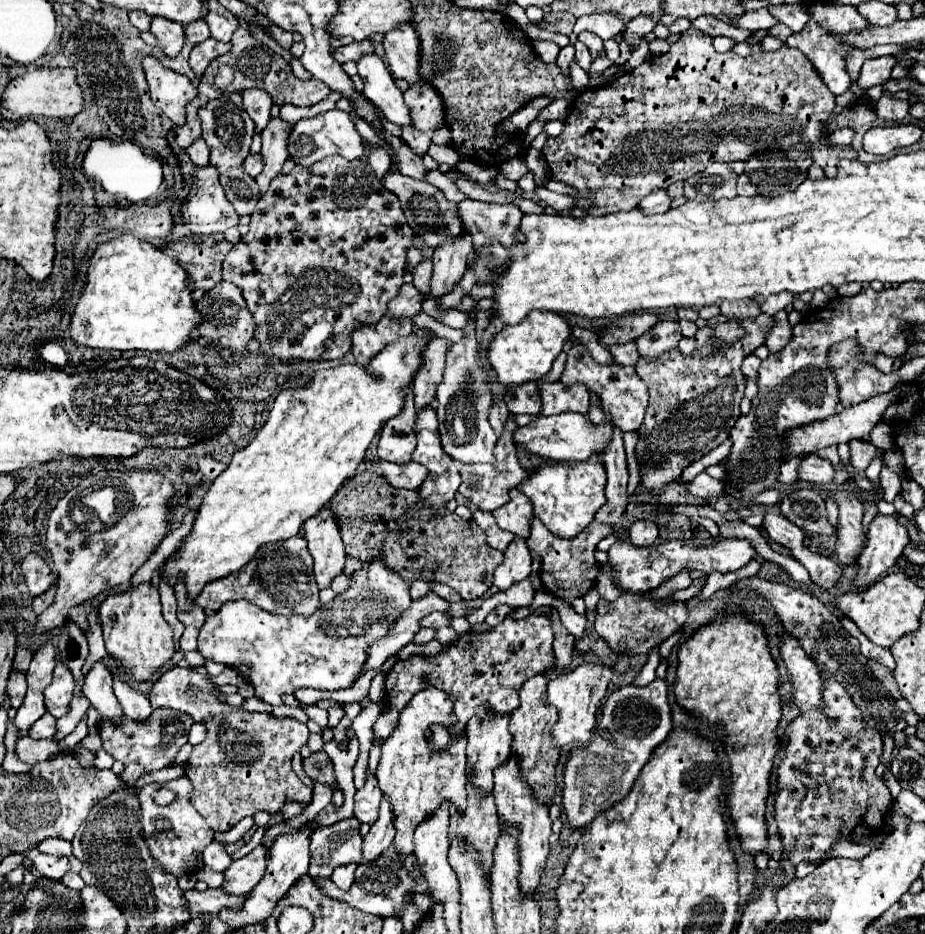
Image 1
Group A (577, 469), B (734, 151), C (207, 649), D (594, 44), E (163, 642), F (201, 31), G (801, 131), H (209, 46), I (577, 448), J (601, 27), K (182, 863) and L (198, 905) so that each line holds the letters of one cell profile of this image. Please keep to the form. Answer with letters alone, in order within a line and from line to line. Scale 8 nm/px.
A
B G
C
D
E
F
H
I
J
K
L

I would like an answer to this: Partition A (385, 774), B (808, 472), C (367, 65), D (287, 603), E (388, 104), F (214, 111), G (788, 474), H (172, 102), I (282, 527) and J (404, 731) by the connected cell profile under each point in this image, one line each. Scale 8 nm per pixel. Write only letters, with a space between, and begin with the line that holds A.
A J
B
C E
D
F
G
H
I

